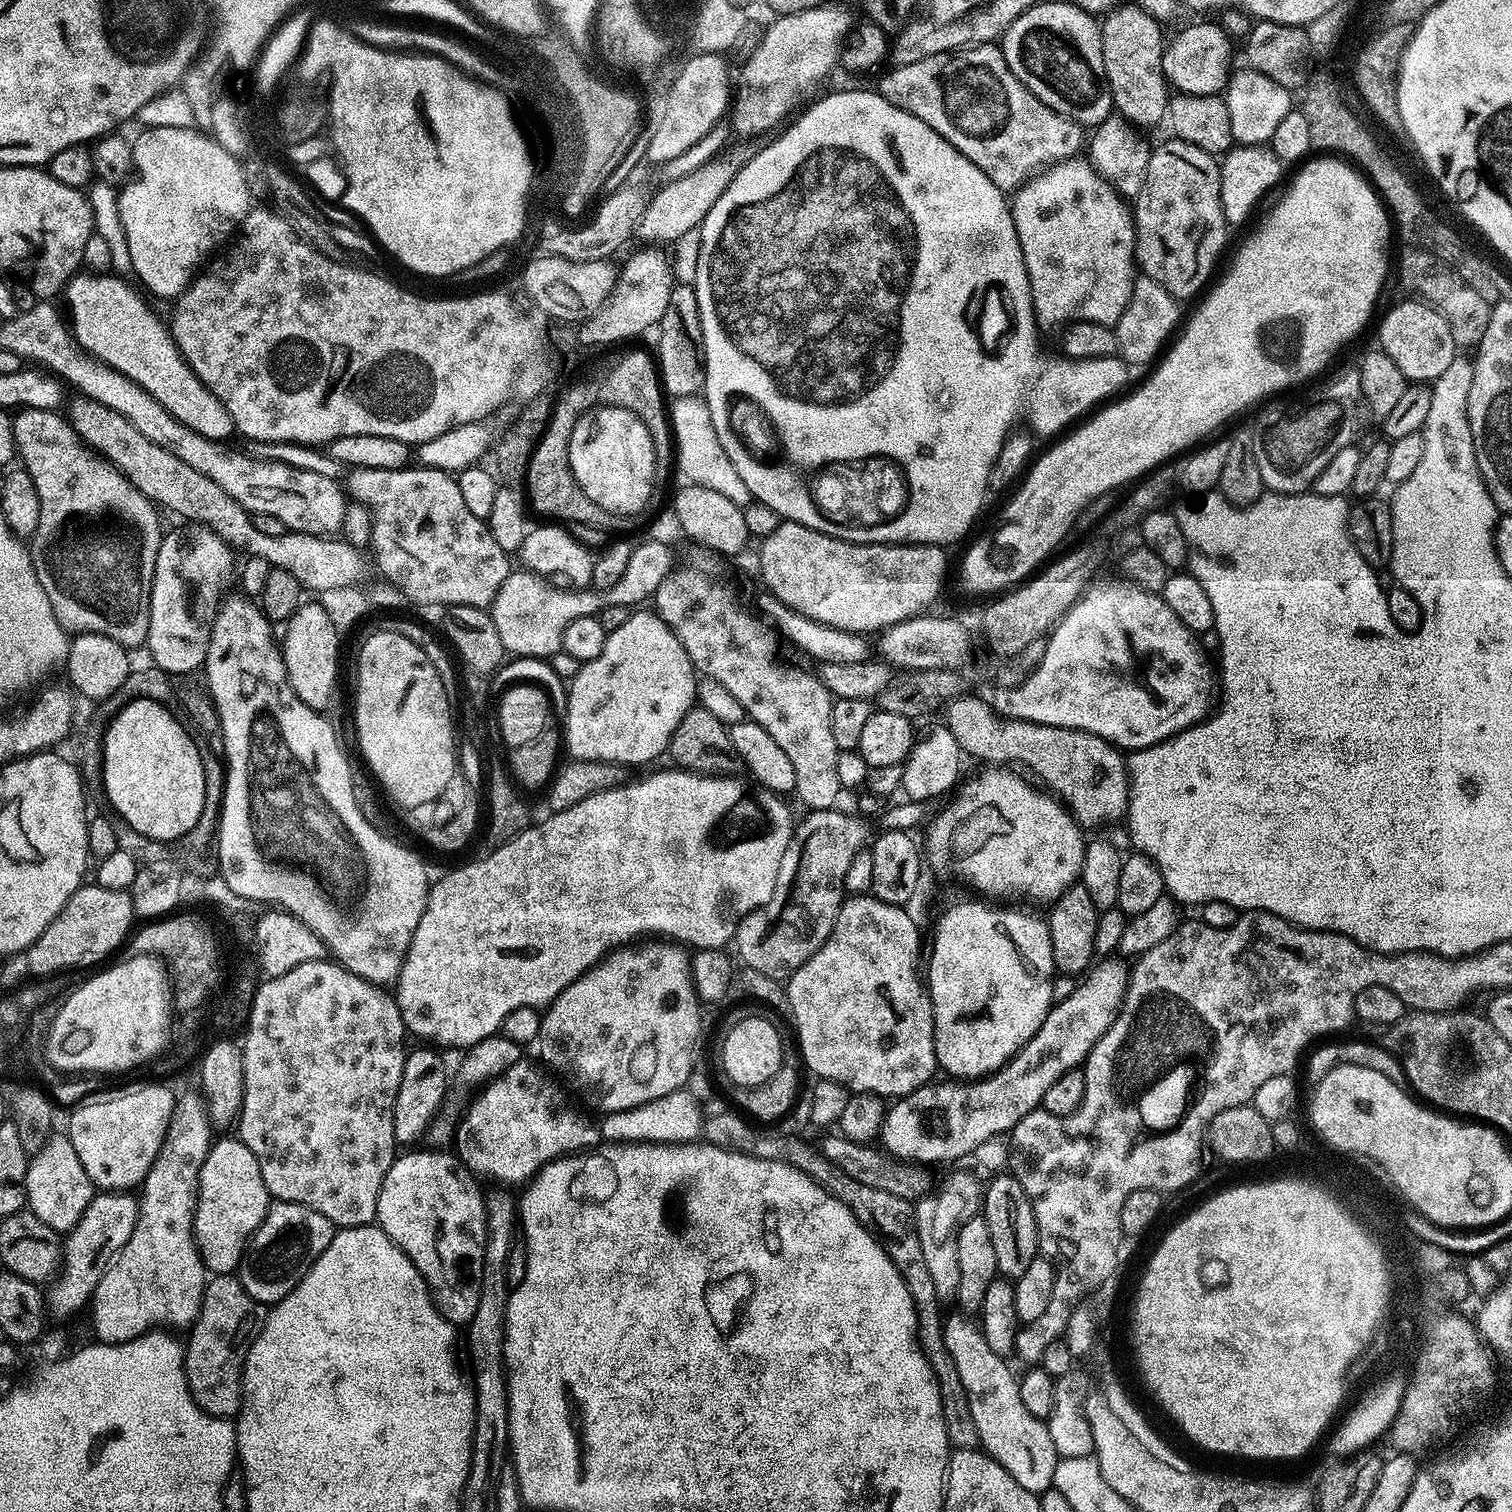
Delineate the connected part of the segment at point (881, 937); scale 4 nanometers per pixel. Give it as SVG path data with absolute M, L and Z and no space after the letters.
M871 894L848 896L845 899L828 941L786 981L788 1004L792 1007L790 1020L794 1025L795 1035L798 1037L798 1052L802 1057L802 1064L805 1064L813 1072L813 1077L843 1084L852 1094L867 1094L881 1098L908 1096L922 1085L933 1083L935 1076L932 1075L938 1072L936 1051L934 1050L934 1018L932 1017L932 999L928 996L928 985L922 975L920 936L922 936L922 929L913 923L901 905L887 904Z

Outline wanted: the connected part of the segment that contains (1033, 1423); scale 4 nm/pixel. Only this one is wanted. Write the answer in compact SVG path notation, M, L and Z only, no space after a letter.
M949 1315L945 1319L946 1350L950 1350L954 1366L958 1366L962 1386L966 1386L970 1415L974 1418L974 1426L978 1426L980 1448L999 1462L1018 1486L1037 1494L1046 1492L1054 1482L1054 1466L1058 1459L1048 1425L1026 1410L1017 1373L1012 1373L1005 1357L990 1350L979 1323L967 1315L959 1315Z

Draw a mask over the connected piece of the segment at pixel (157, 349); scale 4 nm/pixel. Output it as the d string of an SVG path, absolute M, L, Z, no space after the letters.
M81 270L68 281L62 296L68 299L66 316L73 340L95 360L153 396L178 422L190 426L190 430L211 440L227 441L227 436L234 432L230 414L194 374L174 342L171 327L160 321L159 314L144 301L145 293L139 287L131 288L123 275L111 275Z

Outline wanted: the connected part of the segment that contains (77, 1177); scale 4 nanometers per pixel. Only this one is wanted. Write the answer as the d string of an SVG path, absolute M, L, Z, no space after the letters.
M53 1135L43 1151L37 1157L29 1159L24 1194L30 1211L56 1233L71 1232L84 1217L84 1211L90 1206L94 1195L94 1185L86 1170L82 1170L82 1158L78 1158L67 1135Z

